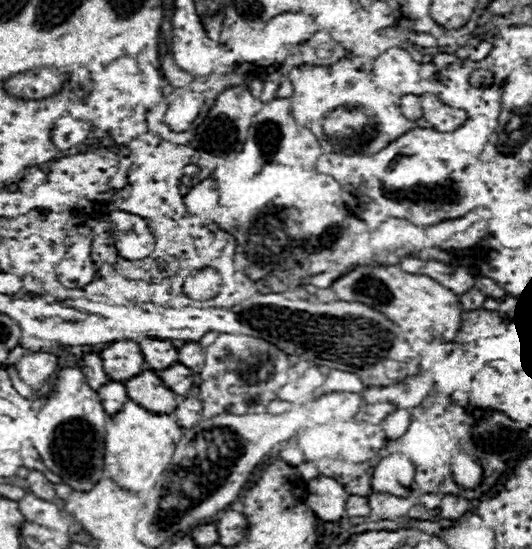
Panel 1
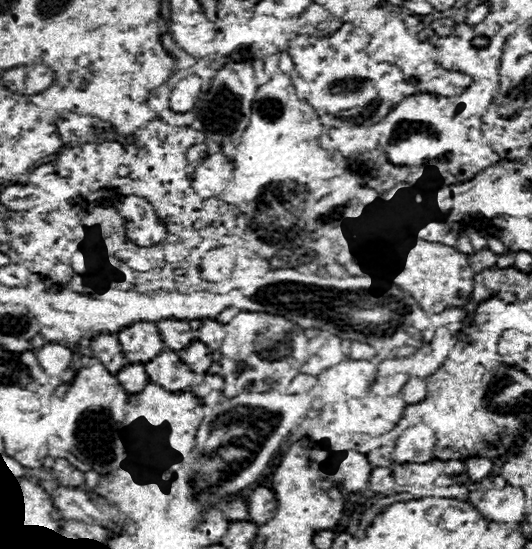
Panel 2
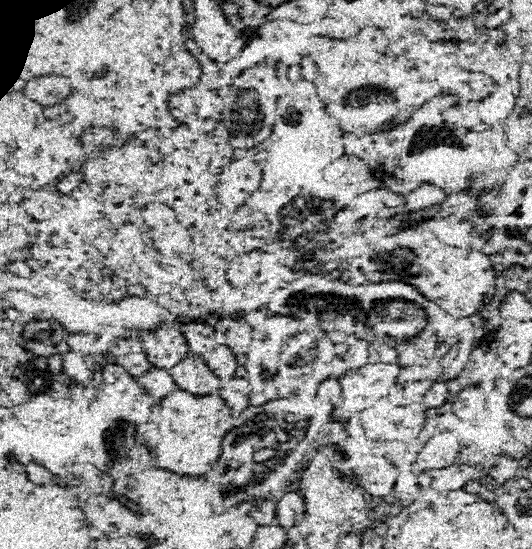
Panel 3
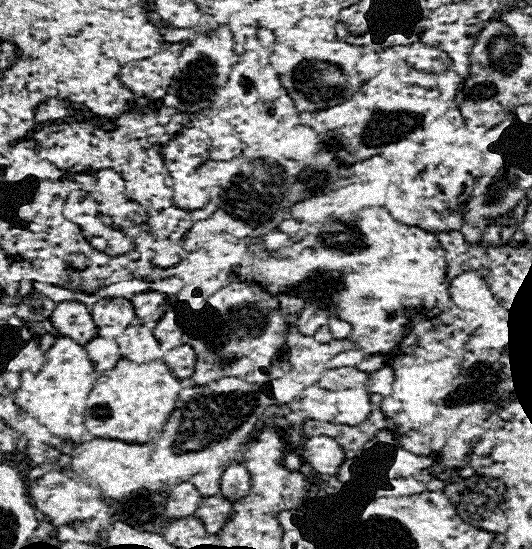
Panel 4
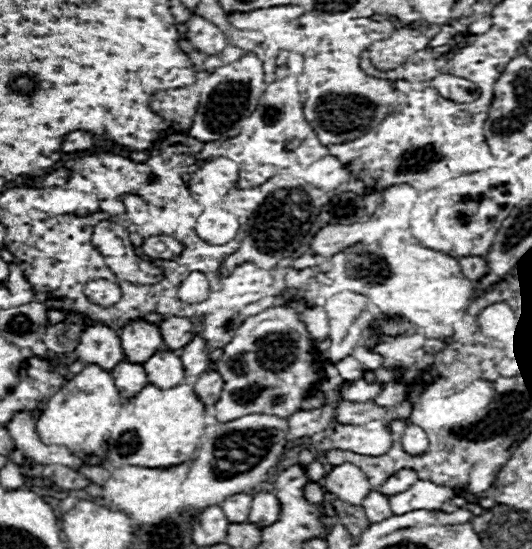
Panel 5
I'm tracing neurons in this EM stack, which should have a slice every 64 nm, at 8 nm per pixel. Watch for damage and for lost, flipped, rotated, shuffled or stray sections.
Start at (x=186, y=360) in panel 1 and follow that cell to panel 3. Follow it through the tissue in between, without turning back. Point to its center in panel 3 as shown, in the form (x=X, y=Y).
(x=239, y=337)

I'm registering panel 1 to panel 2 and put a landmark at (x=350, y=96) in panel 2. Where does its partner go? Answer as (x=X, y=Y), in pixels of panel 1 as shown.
(x=347, y=123)

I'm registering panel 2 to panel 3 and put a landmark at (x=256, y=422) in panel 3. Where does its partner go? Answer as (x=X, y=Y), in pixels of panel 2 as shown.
(x=229, y=413)

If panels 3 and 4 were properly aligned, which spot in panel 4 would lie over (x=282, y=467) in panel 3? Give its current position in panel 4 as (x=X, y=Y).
(x=226, y=438)

